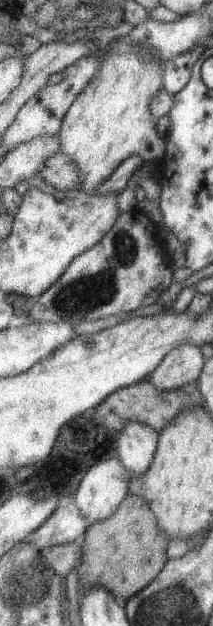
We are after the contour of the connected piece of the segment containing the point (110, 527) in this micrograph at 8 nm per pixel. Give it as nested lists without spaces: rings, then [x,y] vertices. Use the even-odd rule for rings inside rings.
[[[127,494],[109,518],[88,525],[80,540],[81,564],[85,566],[85,572],[78,580],[81,588],[105,588],[122,602],[159,574],[167,560],[165,549],[170,539],[157,526],[149,504],[141,496]]]

